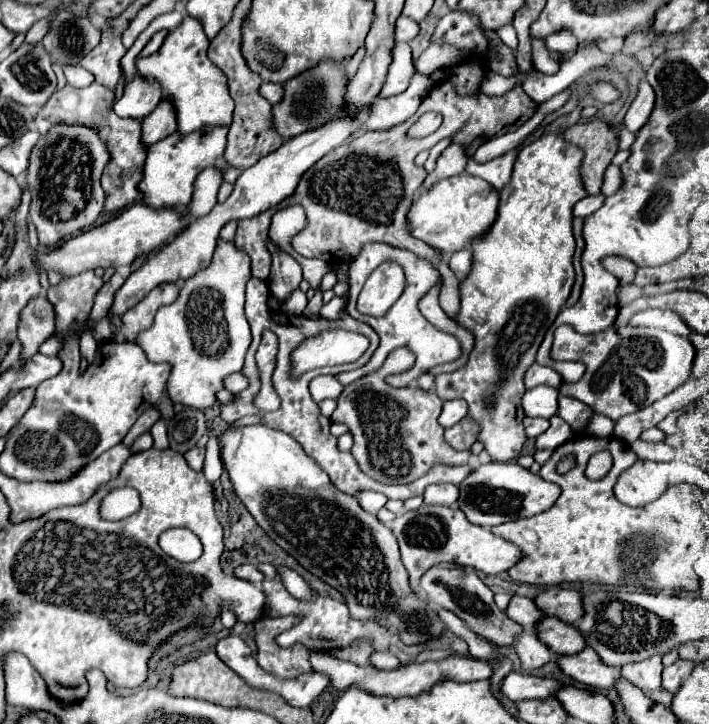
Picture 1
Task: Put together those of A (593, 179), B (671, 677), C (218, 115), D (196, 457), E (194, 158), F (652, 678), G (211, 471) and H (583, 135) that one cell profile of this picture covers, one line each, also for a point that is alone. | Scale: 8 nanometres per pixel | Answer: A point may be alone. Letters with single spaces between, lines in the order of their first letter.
A H
B
C
D
E
F
G

